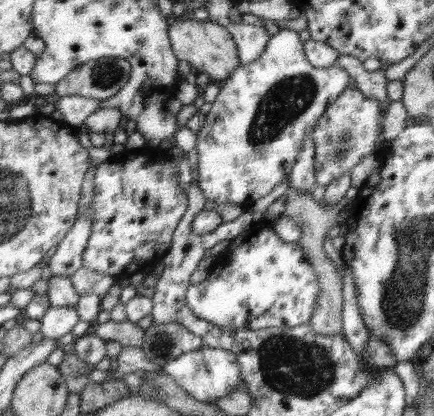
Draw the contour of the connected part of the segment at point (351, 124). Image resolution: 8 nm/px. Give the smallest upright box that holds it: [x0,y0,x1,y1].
[311,88,379,185]

